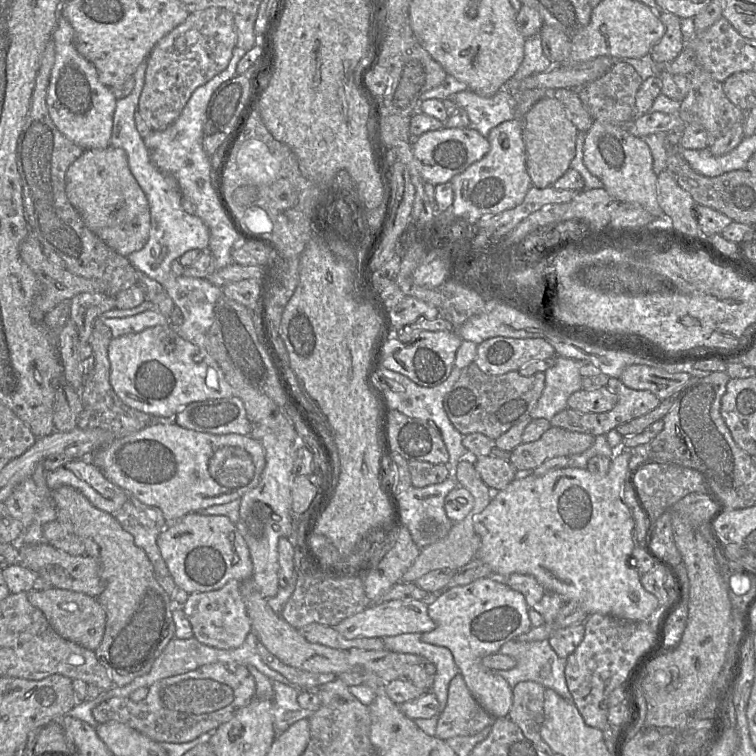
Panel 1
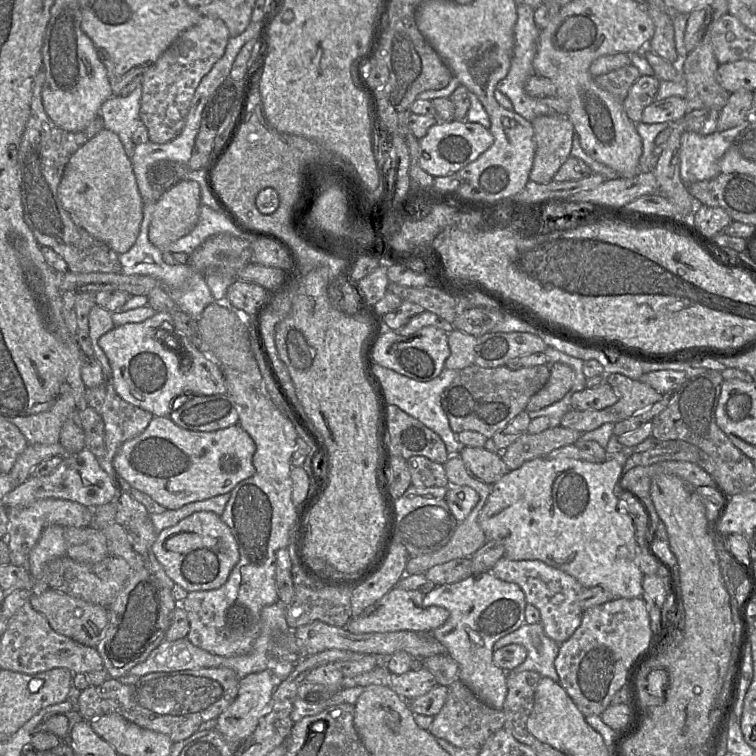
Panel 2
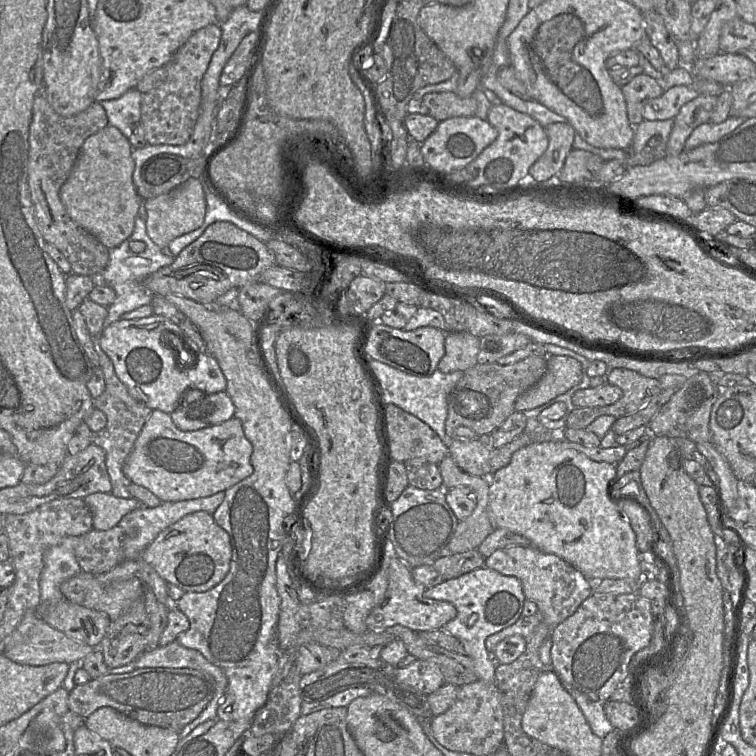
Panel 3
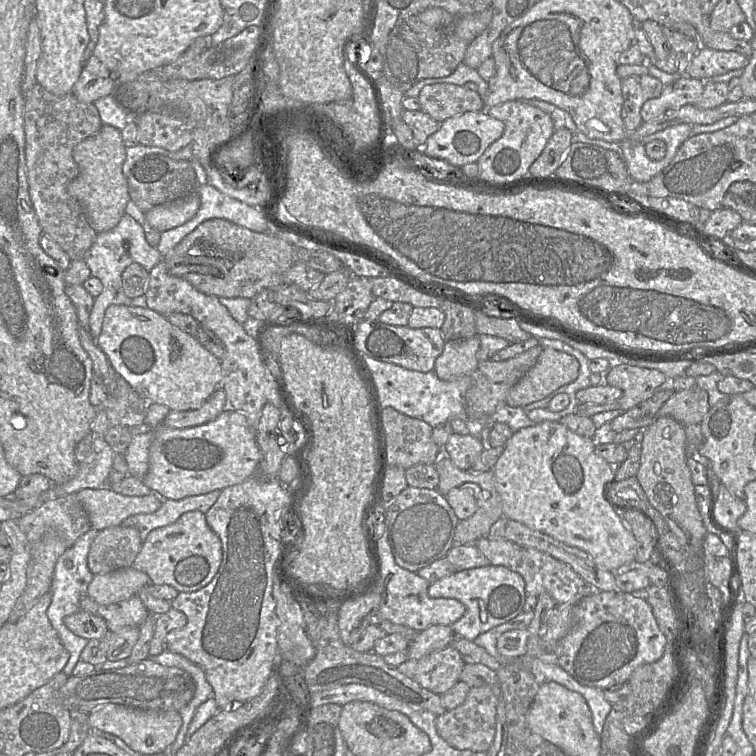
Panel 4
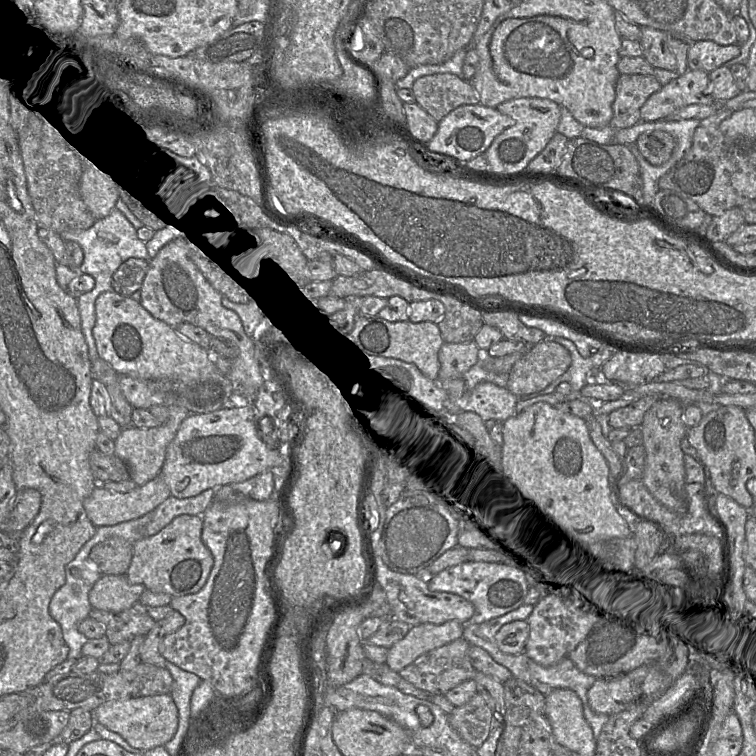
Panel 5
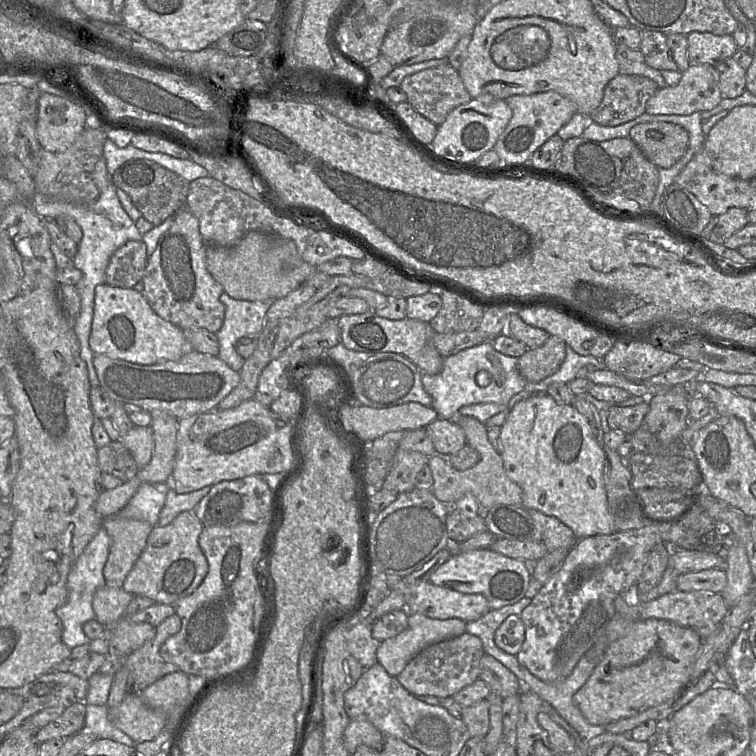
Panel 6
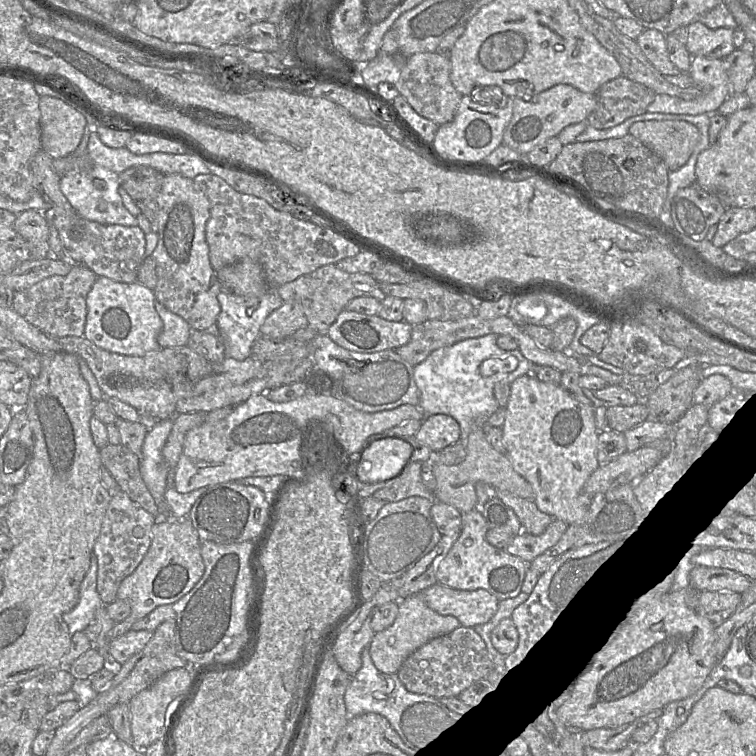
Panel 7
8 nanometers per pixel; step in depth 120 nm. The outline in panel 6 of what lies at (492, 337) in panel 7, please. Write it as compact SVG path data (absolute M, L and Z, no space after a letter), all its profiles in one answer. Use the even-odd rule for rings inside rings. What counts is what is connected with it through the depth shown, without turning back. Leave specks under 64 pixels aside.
M492 340L464 349L443 358L443 368L435 375L422 374L421 381L425 391L432 397L432 408L439 418L455 419L462 406L479 403L497 403L507 405L509 400L524 390L526 380L517 369L518 358L503 355L496 351ZM480 370L490 374L491 381L486 386L479 386L475 376Z

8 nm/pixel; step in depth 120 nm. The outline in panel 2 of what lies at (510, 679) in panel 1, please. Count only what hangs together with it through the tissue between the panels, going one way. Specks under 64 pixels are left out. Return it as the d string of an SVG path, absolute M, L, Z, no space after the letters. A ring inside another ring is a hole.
M540 622L524 623L514 632L497 640L494 643L494 650L509 644L522 645L527 651L524 662L511 671L536 671L541 677L548 677L559 682L554 661L558 655L560 644L546 636Z

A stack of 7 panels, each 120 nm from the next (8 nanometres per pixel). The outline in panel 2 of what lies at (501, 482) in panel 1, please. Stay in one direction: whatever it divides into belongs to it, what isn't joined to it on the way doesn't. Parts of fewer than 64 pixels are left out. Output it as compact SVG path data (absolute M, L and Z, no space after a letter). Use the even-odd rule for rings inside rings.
M463 447L459 456L467 469L489 486L493 486L509 472L500 453L491 453L484 448Z

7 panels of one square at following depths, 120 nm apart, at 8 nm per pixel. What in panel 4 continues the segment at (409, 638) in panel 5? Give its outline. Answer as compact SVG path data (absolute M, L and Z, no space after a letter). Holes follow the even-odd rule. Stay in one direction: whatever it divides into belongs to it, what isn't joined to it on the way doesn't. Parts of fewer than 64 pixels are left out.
M434 625L417 632L406 650L408 659L420 659L444 649L456 637L451 626Z

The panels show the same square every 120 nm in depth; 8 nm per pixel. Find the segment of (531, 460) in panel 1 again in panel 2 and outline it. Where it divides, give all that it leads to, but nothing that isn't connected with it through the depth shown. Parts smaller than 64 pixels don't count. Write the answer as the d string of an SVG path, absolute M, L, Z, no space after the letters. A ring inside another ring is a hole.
M557 426L548 428L538 434L526 433L501 452L501 459L508 468L514 471L525 462L545 458L552 451L568 445L574 445L582 433Z

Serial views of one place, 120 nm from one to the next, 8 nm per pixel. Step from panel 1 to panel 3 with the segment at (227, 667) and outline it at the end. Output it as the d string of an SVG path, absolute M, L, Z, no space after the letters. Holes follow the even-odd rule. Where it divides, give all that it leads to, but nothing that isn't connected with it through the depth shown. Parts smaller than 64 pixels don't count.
M136 668L126 673L106 673L91 679L85 684L75 685L69 692L69 710L86 719L102 707L111 707L118 712L144 724L168 728L180 732L187 724L196 719L213 699L216 692L214 678L203 671L191 668Z

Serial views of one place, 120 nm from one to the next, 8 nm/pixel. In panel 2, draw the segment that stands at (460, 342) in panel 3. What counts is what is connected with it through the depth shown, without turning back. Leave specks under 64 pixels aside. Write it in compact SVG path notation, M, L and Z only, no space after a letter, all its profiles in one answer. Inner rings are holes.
M453 329L448 333L450 355L445 361L444 368L462 370L474 364L477 344L477 337Z

